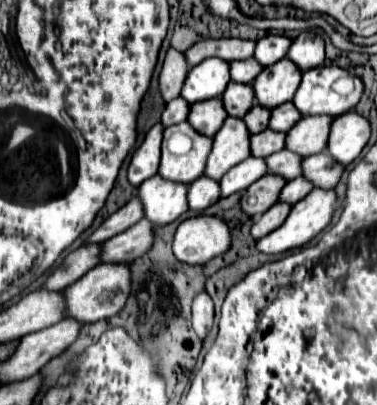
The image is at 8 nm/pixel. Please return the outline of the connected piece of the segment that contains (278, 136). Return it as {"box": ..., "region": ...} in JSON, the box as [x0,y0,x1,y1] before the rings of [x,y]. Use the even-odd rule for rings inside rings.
{"box":[250,129,286,157],"region":[[[266,129],[262,133],[252,135],[250,143],[252,143],[252,155],[254,157],[268,157],[268,155],[284,149],[284,145],[286,145],[286,133]]]}

